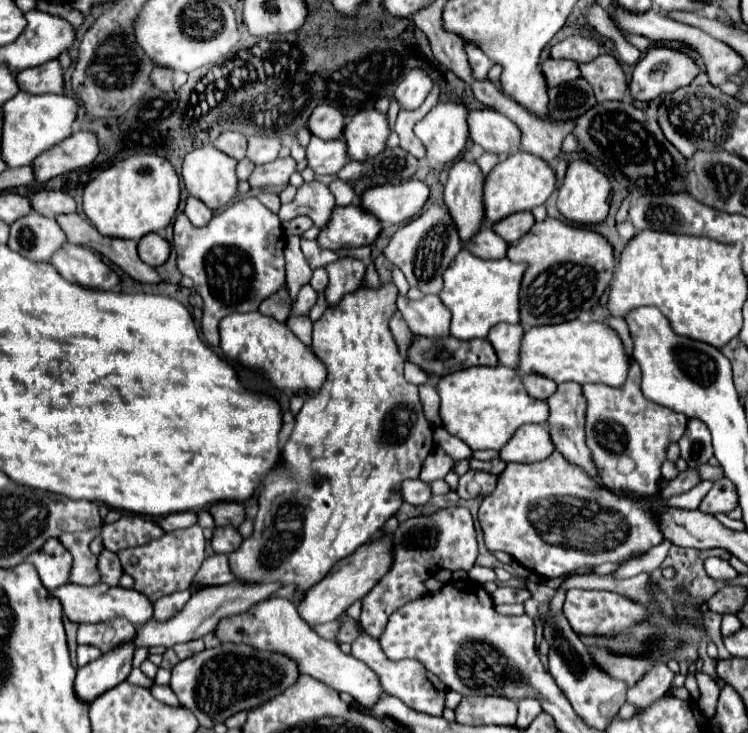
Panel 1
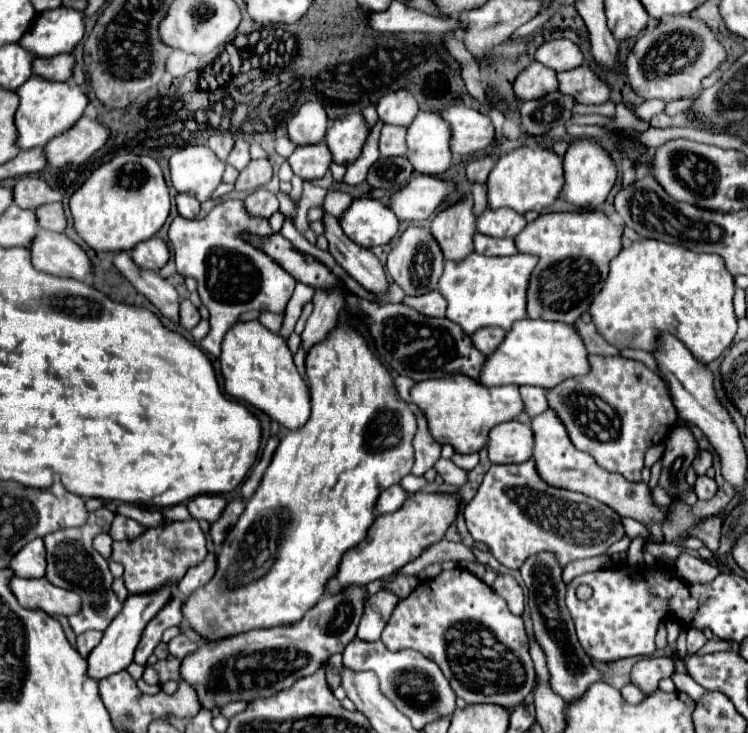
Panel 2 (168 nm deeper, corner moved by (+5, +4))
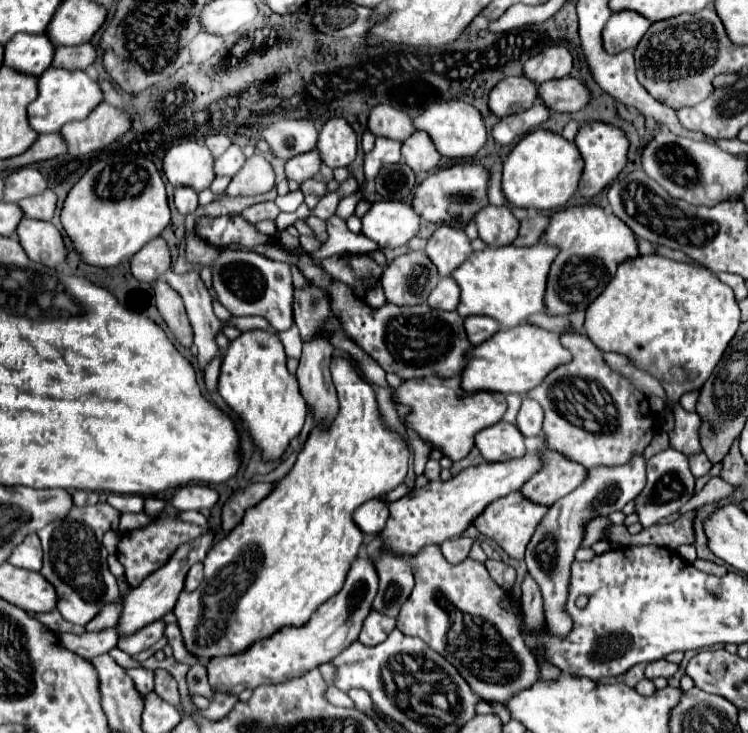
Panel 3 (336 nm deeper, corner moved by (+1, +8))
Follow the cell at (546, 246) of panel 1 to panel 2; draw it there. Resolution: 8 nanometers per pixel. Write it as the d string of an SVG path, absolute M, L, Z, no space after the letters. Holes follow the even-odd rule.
M573 211L573 213L543 213L515 237L519 253L531 253L539 257L537 267L531 273L527 287L527 317L545 321L575 323L593 303L595 285L601 291L611 259L621 251L621 227L615 227L601 211Z

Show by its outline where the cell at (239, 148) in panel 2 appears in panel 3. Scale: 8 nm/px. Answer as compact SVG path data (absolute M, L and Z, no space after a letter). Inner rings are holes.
M231 145L219 159L215 159L213 171L215 171L215 175L233 177L243 167L243 163L245 163L243 149L239 145Z

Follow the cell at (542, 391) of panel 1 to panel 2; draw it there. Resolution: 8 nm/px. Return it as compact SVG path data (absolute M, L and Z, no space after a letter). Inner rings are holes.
M523 385L519 387L521 391L521 399L525 403L525 413L529 417L537 417L539 413L543 413L549 403L547 403L547 389L541 389L541 387L529 387L529 385Z

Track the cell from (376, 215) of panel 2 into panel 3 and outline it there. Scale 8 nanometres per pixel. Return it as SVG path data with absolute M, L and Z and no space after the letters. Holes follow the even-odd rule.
M377 201L361 219L363 235L379 247L401 247L419 233L421 217L409 203Z

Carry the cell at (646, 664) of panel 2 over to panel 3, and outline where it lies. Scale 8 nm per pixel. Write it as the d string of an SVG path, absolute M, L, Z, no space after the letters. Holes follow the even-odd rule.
M661 659L661 661L653 661L653 663L647 665L645 677L647 677L647 679L655 679L655 677L665 677L665 679L669 679L669 677L675 675L675 671L677 671L677 665L675 665L675 663L669 663L669 661Z

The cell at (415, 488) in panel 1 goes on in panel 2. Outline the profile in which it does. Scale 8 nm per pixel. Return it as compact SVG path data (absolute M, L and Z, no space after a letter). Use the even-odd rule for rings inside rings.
M391 485L389 489L385 489L379 497L379 505L375 507L377 515L383 515L383 513L393 513L397 511L407 499L407 491L401 487L401 485Z

